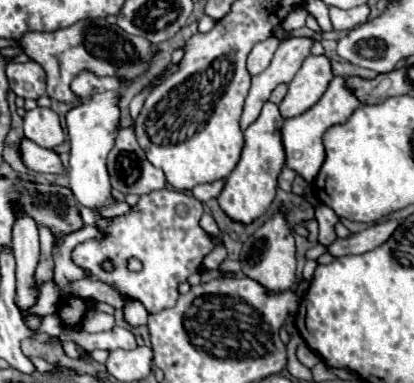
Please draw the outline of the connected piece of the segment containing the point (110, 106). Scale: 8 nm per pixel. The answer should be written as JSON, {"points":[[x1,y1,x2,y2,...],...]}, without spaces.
{"points":[[88,71,80,73,72,81,72,91,80,97,78,105,68,111,68,137,70,137,70,163,68,163,68,177,70,189,74,191,80,205,90,209,102,209,116,203,112,195,110,175,106,171,106,155,114,145,114,137,118,133,118,93,122,83,118,77,96,77]]}

